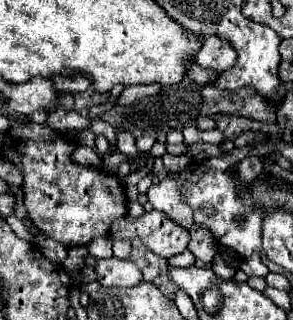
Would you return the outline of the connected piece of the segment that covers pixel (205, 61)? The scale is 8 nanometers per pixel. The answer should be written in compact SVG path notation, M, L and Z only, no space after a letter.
M204 35L202 47L198 49L194 61L204 69L226 71L236 63L236 55L234 55L234 49L226 43L226 39L216 35Z

